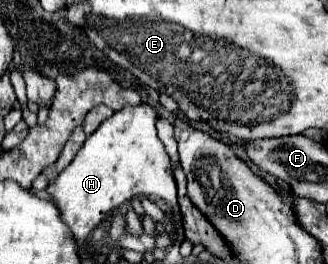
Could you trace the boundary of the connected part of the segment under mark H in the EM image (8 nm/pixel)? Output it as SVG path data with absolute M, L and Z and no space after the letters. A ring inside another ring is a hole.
M147 103L127 105L119 111L115 111L109 119L105 119L99 125L99 129L93 135L87 137L87 141L83 143L83 147L79 149L75 159L69 163L69 167L65 167L61 171L61 175L57 177L57 181L49 185L49 193L55 197L55 203L61 209L65 223L73 231L73 237L77 237L79 241L85 239L85 235L89 235L103 221L103 217L107 215L107 207L109 209L119 207L121 203L129 201L136 195L147 195L149 199L161 197L161 199L169 201L171 211L179 211L175 177L173 177L173 169L171 169L169 155L165 151L165 145L161 143L161 139L157 135L157 127L155 127L157 119L159 119L157 109Z

